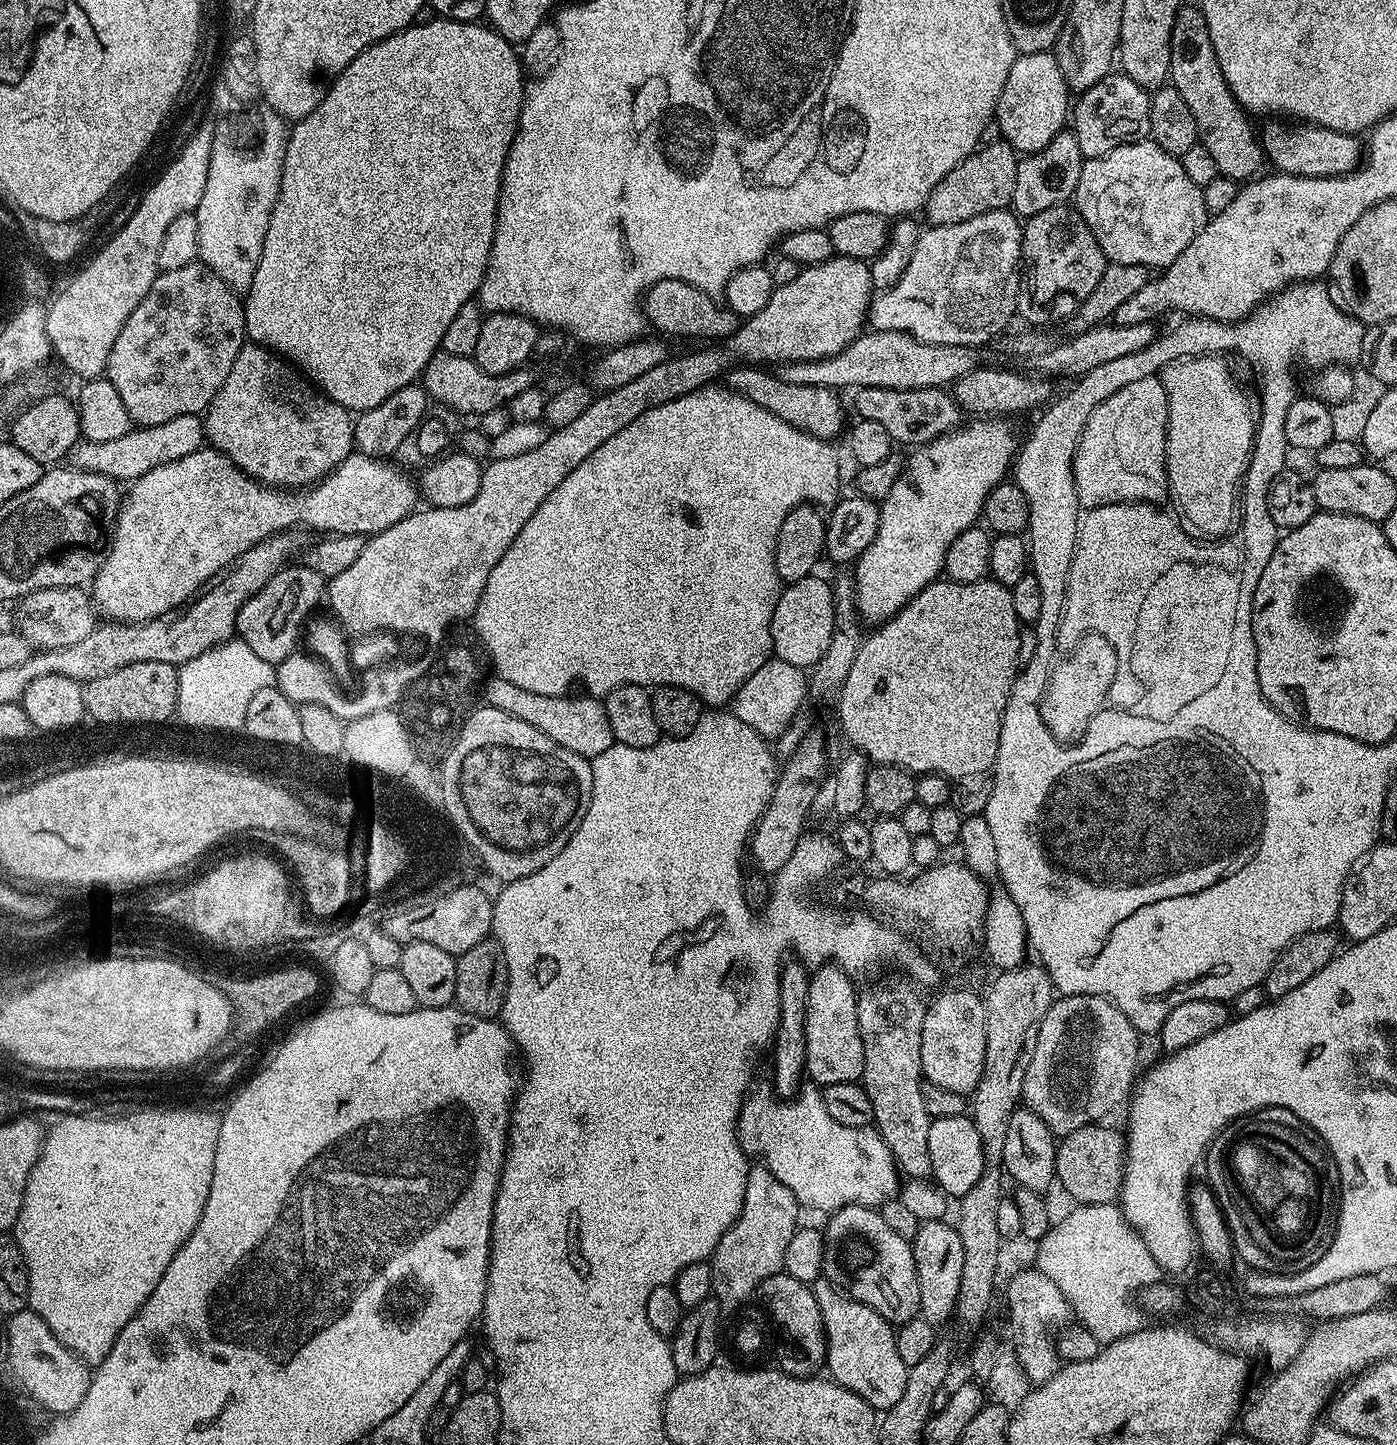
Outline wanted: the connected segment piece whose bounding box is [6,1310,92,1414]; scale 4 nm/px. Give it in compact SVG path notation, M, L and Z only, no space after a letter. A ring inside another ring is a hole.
M25 1310L13 1312L7 1317L6 1337L11 1341L12 1363L23 1377L28 1388L45 1404L56 1408L60 1414L72 1412L86 1398L86 1390L92 1381L89 1365L58 1339L46 1326L46 1322L37 1312Z

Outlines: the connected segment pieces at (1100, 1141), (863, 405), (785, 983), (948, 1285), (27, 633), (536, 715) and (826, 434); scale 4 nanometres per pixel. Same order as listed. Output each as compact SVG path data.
M1103 1123L1088 1124L1063 1137L1056 1146L1056 1180L1076 1199L1077 1205L1111 1204L1124 1186L1126 1140Z
M882 386L855 389L856 416L861 420L878 422L897 445L929 444L934 438L944 436L962 420L962 409L951 391L944 388L919 388L918 390L894 390Z
M799 959L792 961L780 972L780 1018L776 1037L772 1039L772 1081L771 1087L780 1098L791 1098L800 1091L806 1080L806 1006L808 1005L808 982L810 972Z
M944 1220L923 1221L918 1234L910 1242L914 1254L914 1266L918 1274L918 1298L920 1299L919 1315L926 1322L937 1326L943 1326L948 1319L953 1319L956 1303L958 1302L958 1290L962 1282L962 1238L951 1223Z
M83 587L43 588L21 596L14 608L14 628L33 649L74 646L96 628L98 613Z
M497 681L488 689L489 700L505 711L519 715L519 720L534 726L534 730L542 730L546 738L554 738L558 746L566 746L574 754L591 758L602 754L602 750L610 750L614 743L610 730L610 718L606 718L603 703L591 694L584 696L551 696L550 694L534 694L521 692L512 684Z
M733 366L726 373L727 387L739 396L745 396L750 402L770 410L782 422L794 426L800 432L816 436L820 440L835 441L835 436L844 428L844 408L835 391L822 386L794 386L776 379L775 375L768 376L760 366Z

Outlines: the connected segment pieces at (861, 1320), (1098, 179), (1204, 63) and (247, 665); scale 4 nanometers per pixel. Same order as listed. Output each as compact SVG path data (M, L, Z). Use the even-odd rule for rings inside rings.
M820 1278L811 1285L814 1298L822 1310L824 1329L828 1335L827 1375L846 1390L858 1394L858 1398L865 1400L871 1408L892 1408L894 1402L902 1398L908 1377L908 1367L898 1354L893 1325L883 1320L870 1306L852 1299L839 1287L836 1289L831 1284L833 1281L828 1280Z
M1151 138L1118 146L1110 150L1110 154L1102 154L1093 160L1085 159L1078 178L1074 207L1090 226L1094 238L1098 238L1098 246L1102 246L1111 263L1140 264L1149 270L1163 270L1172 264L1210 219L1204 189L1190 182L1186 170L1182 170L1179 156L1167 153Z
M1185 3L1181 8L1176 12L1176 17L1174 18L1174 26L1172 27L1172 41L1170 42L1170 66L1168 67L1168 74L1170 77L1170 84L1173 88L1178 90L1178 93L1181 94L1183 101L1186 102L1186 105L1190 106L1190 111L1194 114L1194 120L1197 122L1197 130L1199 132L1199 143L1202 143L1206 146L1206 150L1210 150L1210 154L1214 158L1214 162L1218 165L1218 170L1220 171L1221 176L1230 178L1237 182L1248 182L1253 179L1261 171L1260 167L1265 167L1266 157L1264 150L1261 144L1261 141L1258 139L1258 132L1252 129L1252 124L1248 119L1250 119L1249 113L1245 109L1240 107L1240 103L1234 98L1234 94L1230 90L1230 86L1226 82L1226 78L1222 74L1222 70L1218 66L1218 54L1214 54L1214 42L1210 42L1210 30L1206 26L1206 18L1204 13L1200 11L1199 7L1195 3L1188 4Z
M239 638L215 644L204 654L198 654L198 658L179 665L178 671L175 715L180 720L187 718L191 724L242 726L250 698L254 698L258 690L266 690L276 683L274 665L258 658L258 654L254 654L254 650Z

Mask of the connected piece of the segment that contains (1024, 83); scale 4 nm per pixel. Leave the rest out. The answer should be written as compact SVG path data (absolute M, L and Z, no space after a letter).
M1051 51L1017 55L1014 66L1002 94L998 98L995 127L1000 127L999 135L1018 154L1041 152L1058 135L1065 131L1070 120L1070 89L1055 55Z

